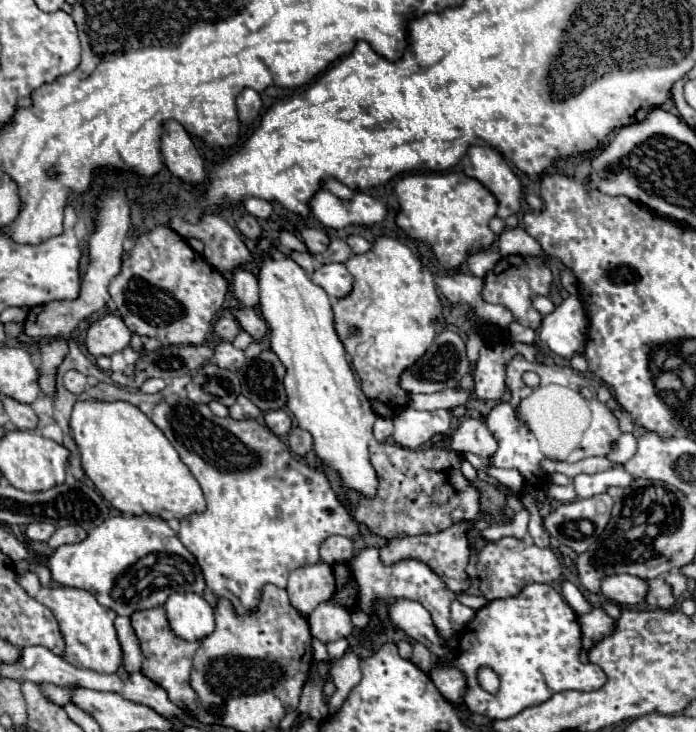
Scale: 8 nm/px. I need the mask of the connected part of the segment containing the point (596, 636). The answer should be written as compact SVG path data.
M594 608L590 614L580 616L578 622L580 622L582 638L586 638L586 640L582 640L584 650L590 650L598 640L612 634L612 630L614 630L614 620L602 608Z

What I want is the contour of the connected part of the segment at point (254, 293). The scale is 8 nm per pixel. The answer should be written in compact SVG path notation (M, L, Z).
M242 268L233 273L233 295L243 308L248 309L248 296L258 298L258 280L252 272L246 272Z

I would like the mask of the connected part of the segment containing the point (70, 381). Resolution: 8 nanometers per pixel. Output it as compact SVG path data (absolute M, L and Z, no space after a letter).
M68 370L62 380L64 380L66 390L70 390L74 394L80 394L86 388L86 376L80 374L80 372L76 372L76 370Z

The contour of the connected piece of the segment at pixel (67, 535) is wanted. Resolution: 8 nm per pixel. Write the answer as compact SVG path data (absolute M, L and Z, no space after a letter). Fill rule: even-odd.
M70 524L70 526L58 528L58 530L50 536L48 546L50 546L52 550L56 550L56 548L60 548L60 546L64 546L64 544L76 544L76 542L82 542L86 536L88 536L88 532L86 532L82 526Z

